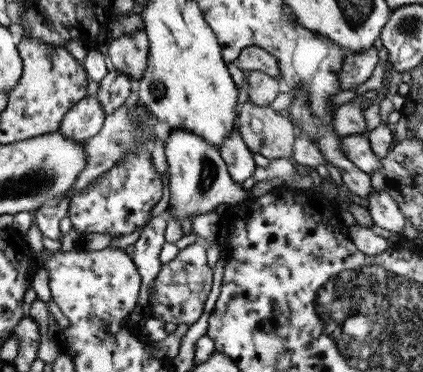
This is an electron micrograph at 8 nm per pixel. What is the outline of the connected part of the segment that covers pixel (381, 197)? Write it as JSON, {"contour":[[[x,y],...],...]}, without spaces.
{"contour":[[[373,189],[368,194],[365,205],[374,219],[374,225],[399,235],[402,233],[406,226],[406,218],[390,194]]]}

